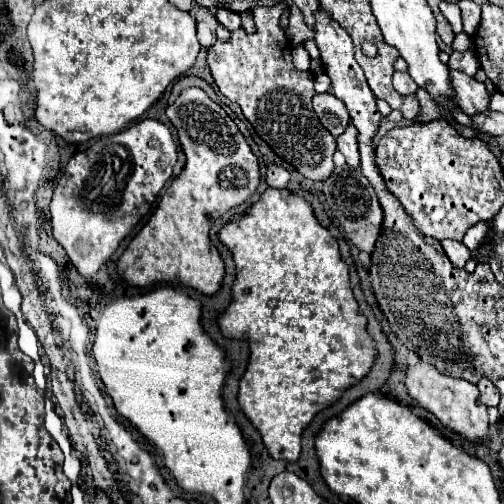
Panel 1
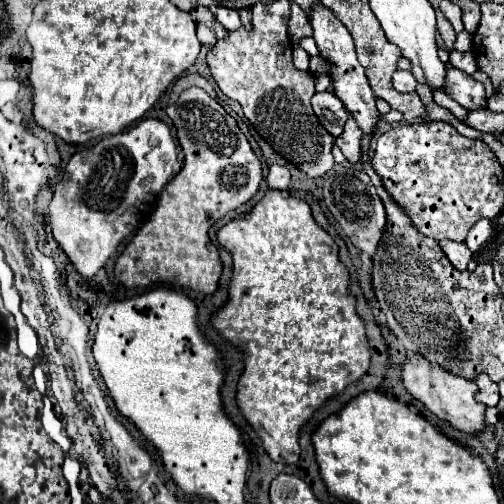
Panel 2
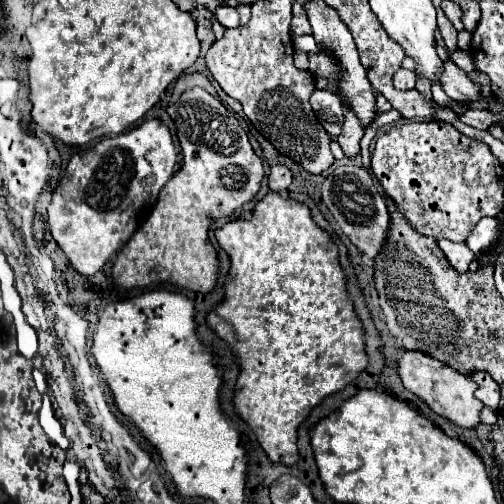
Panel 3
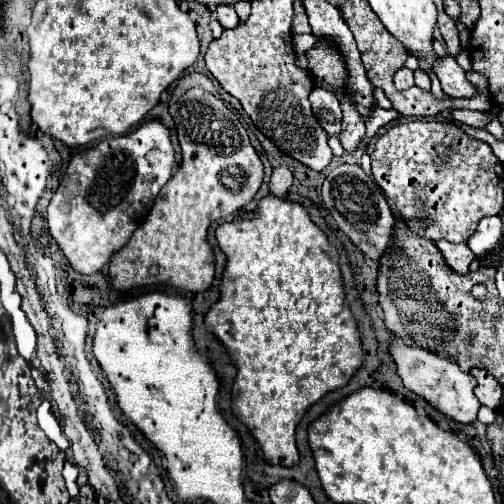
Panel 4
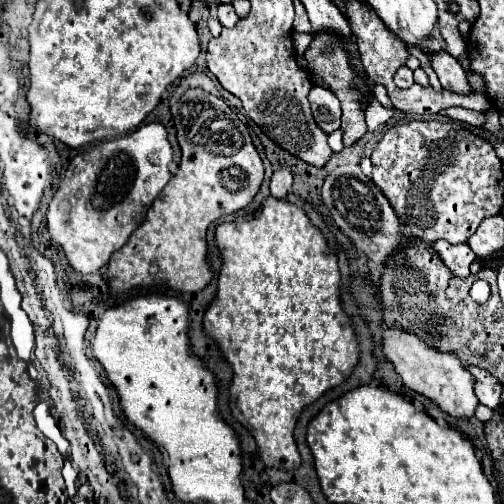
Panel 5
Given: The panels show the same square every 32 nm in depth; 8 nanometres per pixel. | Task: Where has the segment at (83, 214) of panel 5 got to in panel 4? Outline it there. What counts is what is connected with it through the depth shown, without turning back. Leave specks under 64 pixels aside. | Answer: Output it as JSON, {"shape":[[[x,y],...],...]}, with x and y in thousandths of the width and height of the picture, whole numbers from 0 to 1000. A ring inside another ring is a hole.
{"shape":[[[313,238],[286,242],[258,266],[206,274],[190,290],[143,310],[131,333],[131,349],[123,353],[115,377],[99,397],[91,440],[99,452],[99,468],[123,492],[127,508],[135,512],[139,528],[151,540],[187,544],[202,536],[202,528],[218,516],[218,508],[258,476],[262,460],[294,429],[317,373],[337,357],[341,329],[345,329],[345,294],[337,282],[337,262]]]}

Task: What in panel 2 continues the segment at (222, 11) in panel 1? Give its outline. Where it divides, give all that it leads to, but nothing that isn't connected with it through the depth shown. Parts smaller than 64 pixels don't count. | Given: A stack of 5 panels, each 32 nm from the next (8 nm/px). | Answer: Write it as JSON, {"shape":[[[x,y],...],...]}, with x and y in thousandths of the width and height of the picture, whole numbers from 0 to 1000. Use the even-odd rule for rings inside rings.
{"shape":[[[433,16],[429,20],[429,40],[448,56],[448,60],[464,60],[464,56],[476,56],[476,32],[468,20],[456,20],[456,16]]]}

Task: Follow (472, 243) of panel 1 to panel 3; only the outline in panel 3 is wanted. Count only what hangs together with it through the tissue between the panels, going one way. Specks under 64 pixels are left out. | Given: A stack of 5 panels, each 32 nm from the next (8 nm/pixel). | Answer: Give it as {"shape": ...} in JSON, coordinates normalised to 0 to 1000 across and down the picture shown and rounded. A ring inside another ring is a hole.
{"shape":[[[960,433],[960,437],[952,437],[940,448],[937,464],[925,476],[925,488],[940,504],[952,504],[956,496],[964,496],[988,472],[988,464],[992,464],[992,440],[988,440],[988,433]]]}

